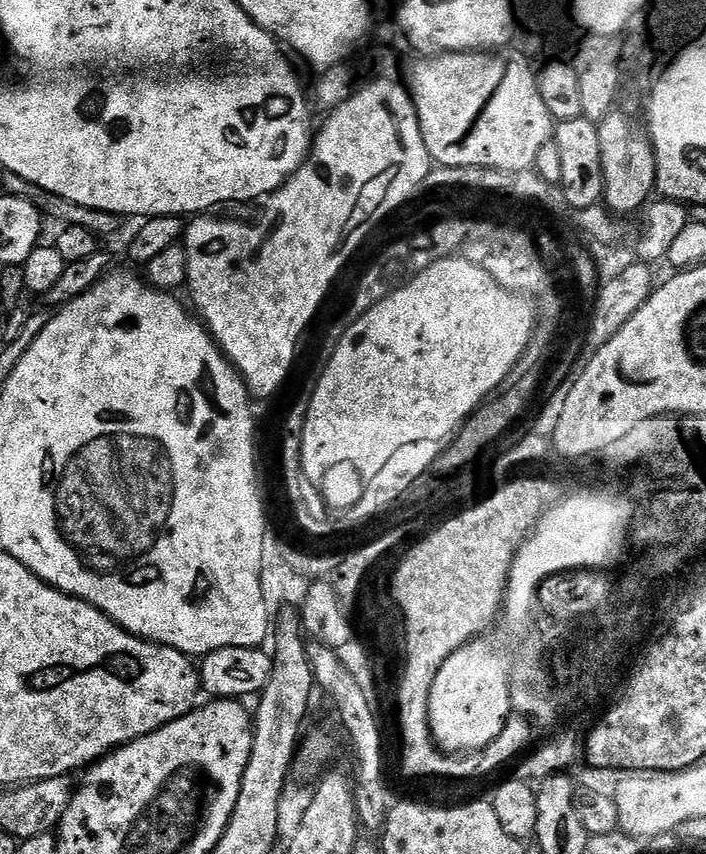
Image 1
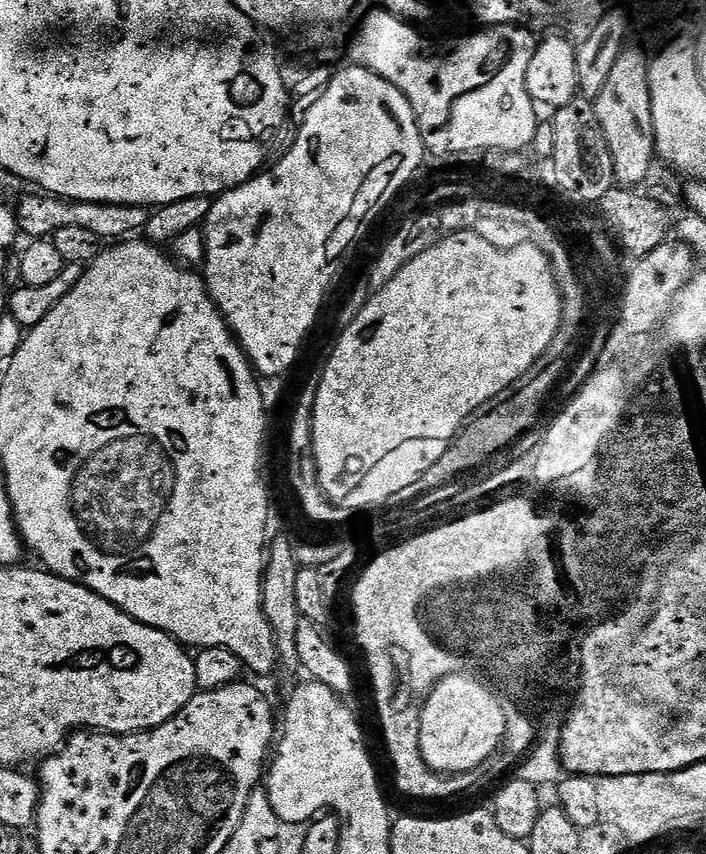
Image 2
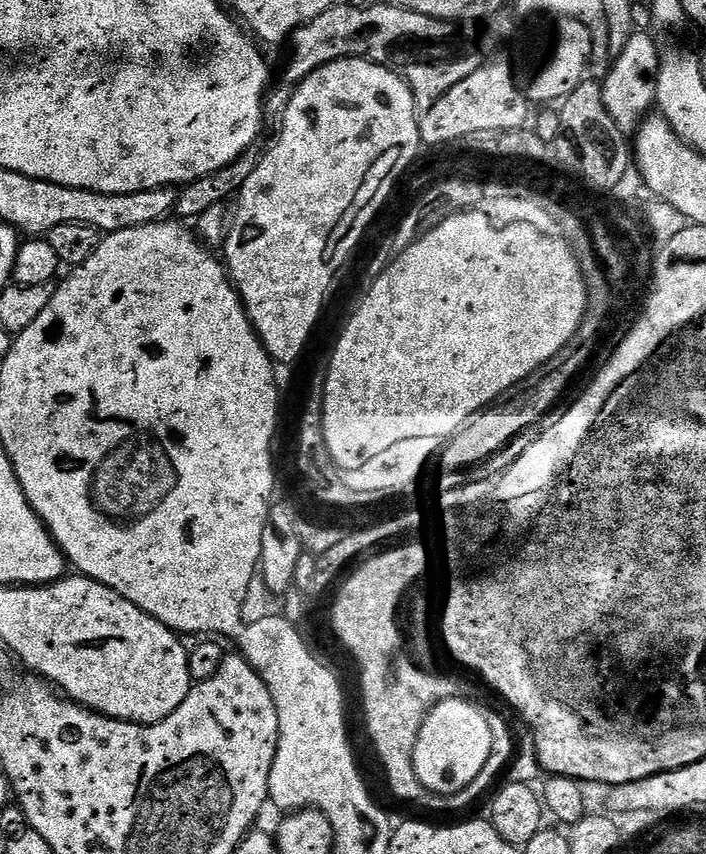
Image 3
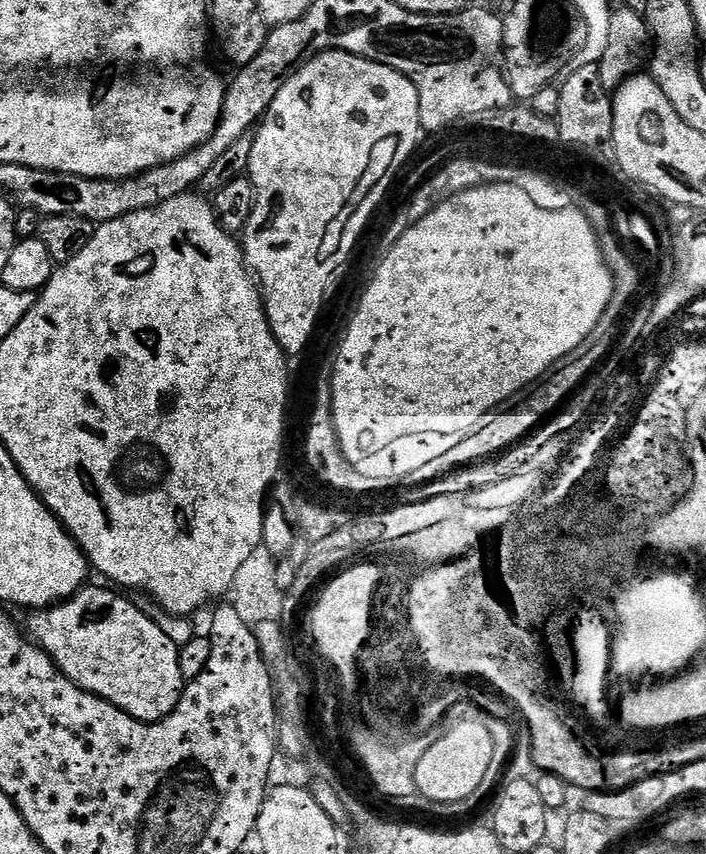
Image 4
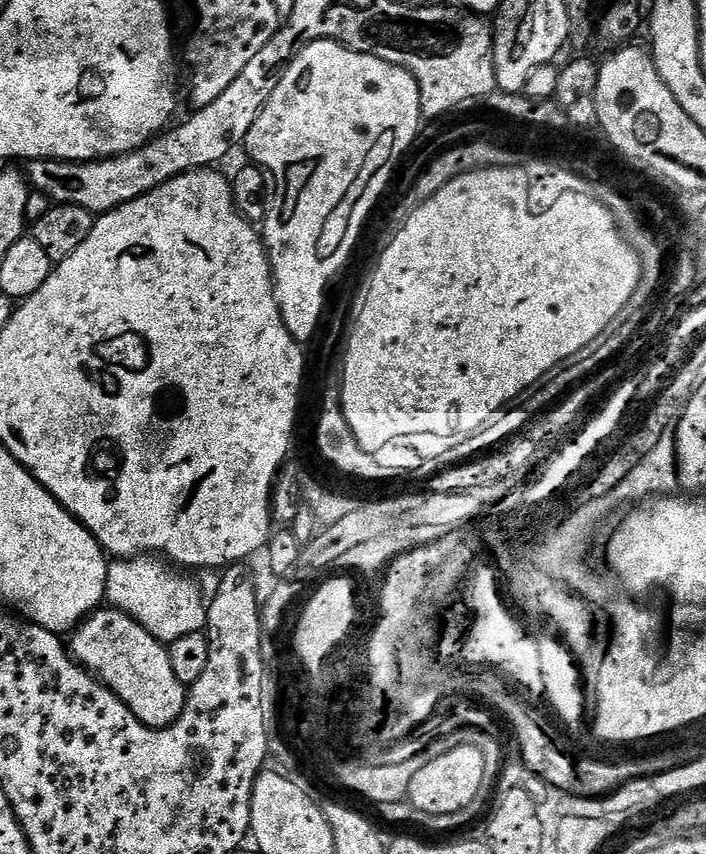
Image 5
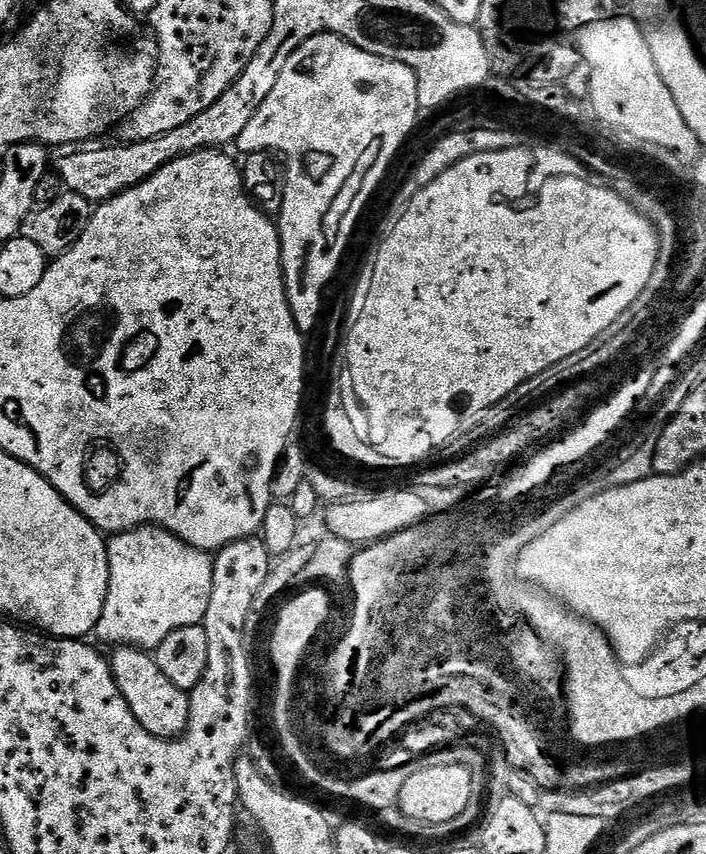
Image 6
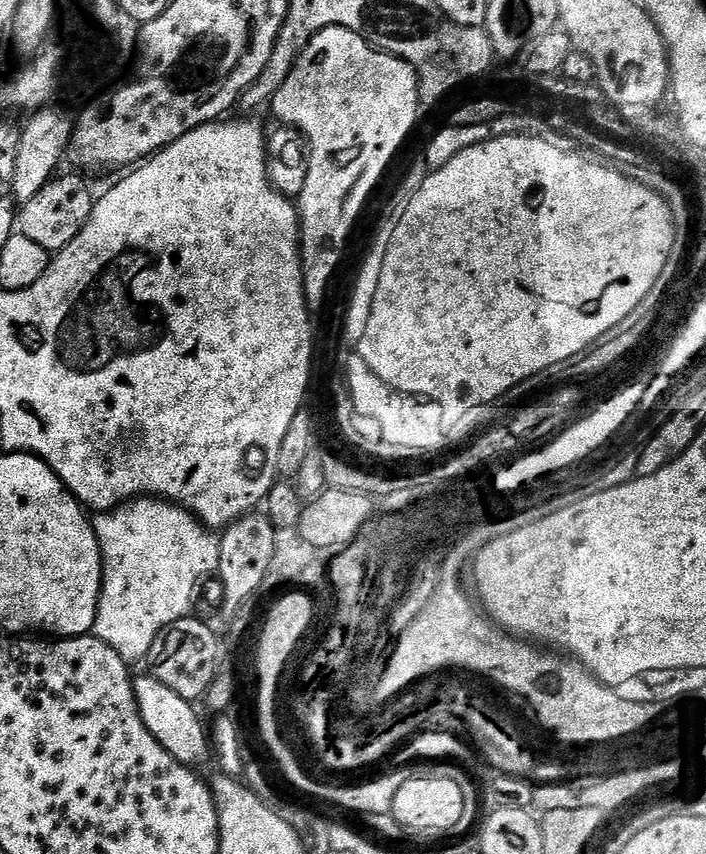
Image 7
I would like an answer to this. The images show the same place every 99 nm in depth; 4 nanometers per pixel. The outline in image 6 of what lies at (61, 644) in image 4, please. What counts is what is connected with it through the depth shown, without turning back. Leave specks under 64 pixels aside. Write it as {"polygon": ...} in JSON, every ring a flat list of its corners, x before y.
{"polygon":[[120,646,111,653,110,663,112,673,116,679,118,690,126,698,134,718,138,718,140,725,150,734,154,734,163,740,175,740,177,736,183,736,188,729,190,718,190,696,182,691,162,670,158,670,158,662,151,651,142,648,129,648]]}

